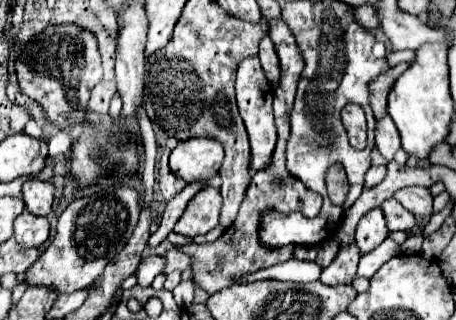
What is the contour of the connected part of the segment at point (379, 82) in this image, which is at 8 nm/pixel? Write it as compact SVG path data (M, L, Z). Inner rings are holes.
M407 62L387 70L385 74L377 76L373 82L369 82L369 104L373 108L375 118L383 118L387 114L387 96L389 96L389 86L393 86L393 82L397 80L397 76L401 72L405 72Z

